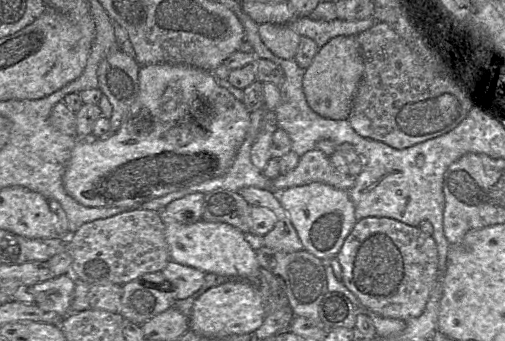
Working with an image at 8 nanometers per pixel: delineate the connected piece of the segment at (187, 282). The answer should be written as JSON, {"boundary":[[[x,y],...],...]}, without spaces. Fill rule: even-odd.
{"boundary":[[[172,260],[167,263],[162,272],[165,279],[173,286],[176,301],[192,296],[204,284],[203,271]]]}

